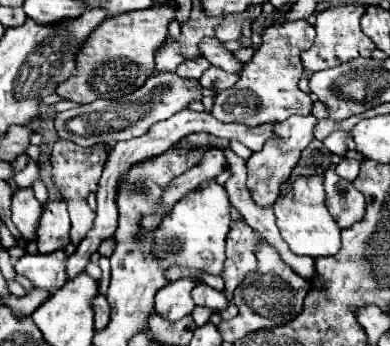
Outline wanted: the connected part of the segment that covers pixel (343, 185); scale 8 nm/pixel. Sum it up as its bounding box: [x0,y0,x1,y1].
[325,169,365,229]

